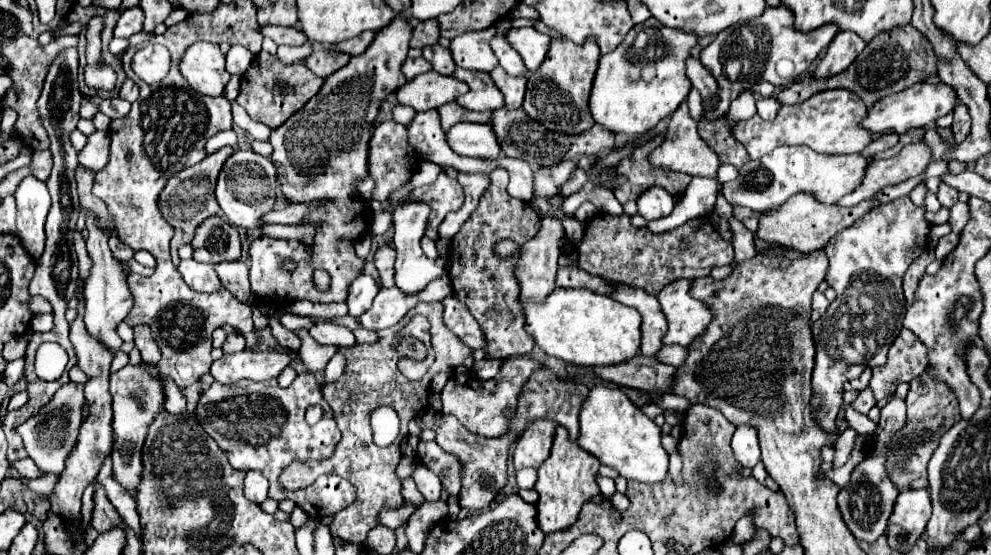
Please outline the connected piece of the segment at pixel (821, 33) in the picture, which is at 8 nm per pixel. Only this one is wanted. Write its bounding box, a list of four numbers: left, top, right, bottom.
[701,6,839,120]

